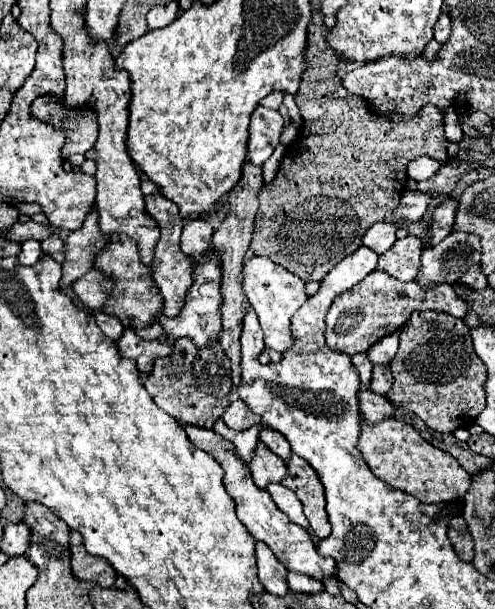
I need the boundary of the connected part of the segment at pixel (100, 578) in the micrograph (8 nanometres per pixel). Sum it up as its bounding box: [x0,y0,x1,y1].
[70,531,116,589]

